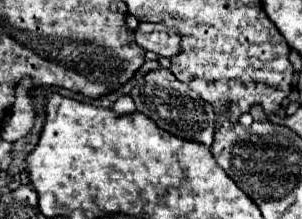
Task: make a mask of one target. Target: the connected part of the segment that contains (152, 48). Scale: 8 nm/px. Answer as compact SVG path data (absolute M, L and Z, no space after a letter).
M141 22L139 30L135 32L135 40L141 48L165 58L173 58L181 50L181 34L165 24Z

